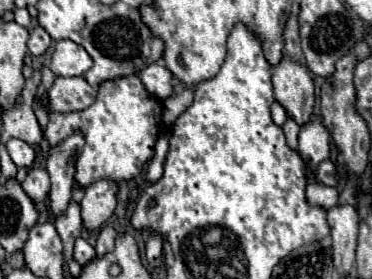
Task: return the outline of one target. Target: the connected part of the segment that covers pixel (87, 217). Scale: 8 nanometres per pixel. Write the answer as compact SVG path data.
M99 180L85 188L85 196L81 200L81 218L85 230L99 230L111 218L117 204L115 192L117 184L107 180Z

